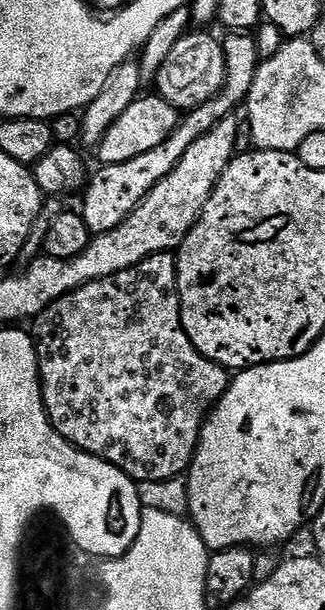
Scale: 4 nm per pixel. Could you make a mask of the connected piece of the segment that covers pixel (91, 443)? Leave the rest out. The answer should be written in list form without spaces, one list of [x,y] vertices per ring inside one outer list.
[[[172,252],[156,253],[143,259],[132,269],[124,269],[110,277],[100,277],[63,295],[55,303],[51,303],[36,318],[37,333],[37,369],[41,373],[41,398],[49,416],[49,422],[57,430],[60,437],[65,438],[71,445],[77,446],[82,453],[101,457],[104,461],[122,469],[128,477],[138,483],[144,481],[169,481],[172,477],[188,474],[189,466],[193,464],[193,457],[197,453],[197,444],[201,441],[201,429],[214,405],[220,401],[222,395],[229,390],[231,380],[230,370],[216,365],[207,359],[191,343],[181,326],[181,299],[177,295],[177,259]]]

